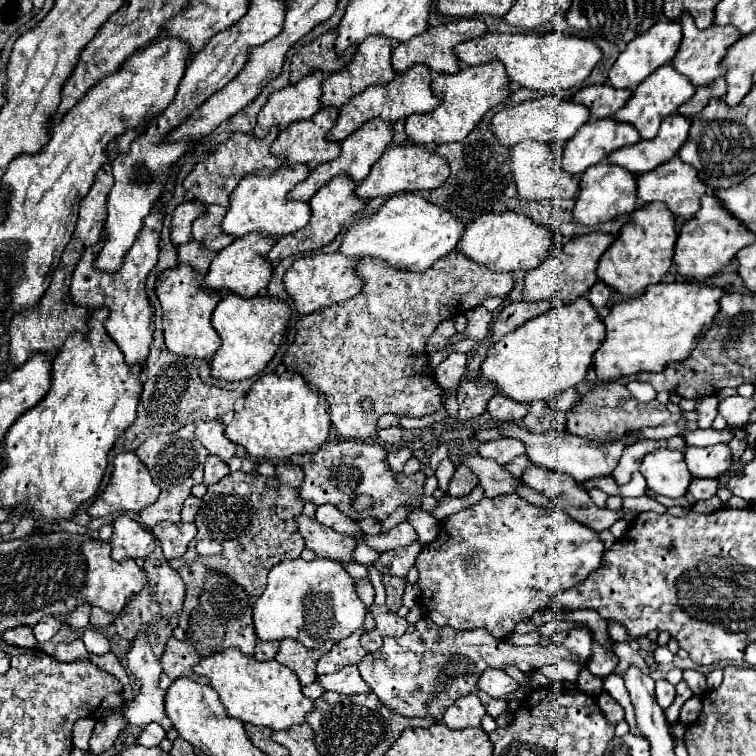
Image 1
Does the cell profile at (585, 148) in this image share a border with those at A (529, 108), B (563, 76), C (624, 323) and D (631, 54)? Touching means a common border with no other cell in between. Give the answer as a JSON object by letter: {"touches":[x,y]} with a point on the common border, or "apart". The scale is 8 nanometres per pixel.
{"A":{"touches":[577,131]},"B":"apart","C":"apart","D":"apart"}

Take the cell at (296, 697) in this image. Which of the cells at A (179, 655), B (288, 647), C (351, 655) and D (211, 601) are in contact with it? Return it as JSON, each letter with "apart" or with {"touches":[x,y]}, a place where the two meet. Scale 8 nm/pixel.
{"A":{"touches":[198,674]},"B":{"touches":[290,669]},"C":"apart","D":{"touches":[229,648]}}

